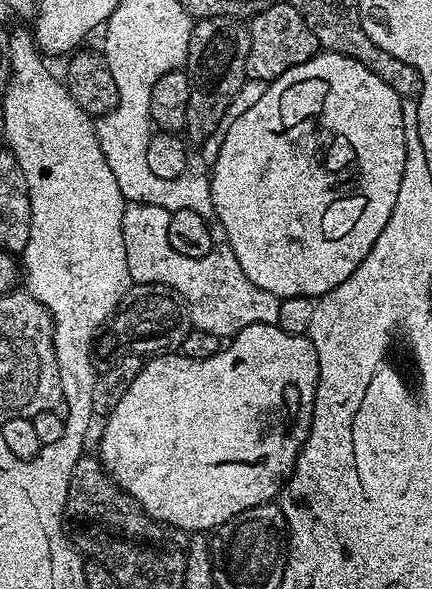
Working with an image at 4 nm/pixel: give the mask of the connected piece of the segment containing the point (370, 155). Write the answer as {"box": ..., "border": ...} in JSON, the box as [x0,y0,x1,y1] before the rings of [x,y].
{"box":[209,51,405,299],"border":[[[320,51],[313,59],[285,71],[276,81],[270,82],[265,95],[253,107],[234,120],[221,144],[220,154],[214,159],[209,178],[212,189],[212,203],[215,208],[214,220],[219,220],[223,233],[227,236],[226,244],[237,255],[237,263],[241,263],[241,271],[249,275],[261,291],[269,291],[280,299],[287,297],[324,297],[333,287],[345,283],[357,267],[373,251],[373,243],[377,243],[377,235],[381,235],[385,223],[389,223],[389,215],[393,215],[393,203],[397,203],[397,191],[401,191],[401,171],[405,171],[405,123],[401,119],[401,103],[403,98],[377,79],[369,67],[361,67],[357,59],[349,59],[340,53]]]}

